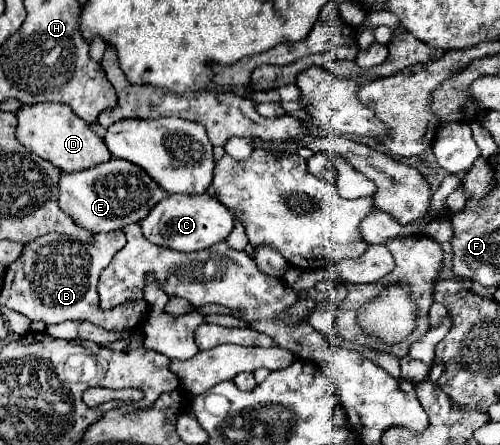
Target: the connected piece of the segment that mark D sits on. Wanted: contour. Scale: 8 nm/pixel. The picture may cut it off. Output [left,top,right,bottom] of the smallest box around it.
[17,104,111,172]

